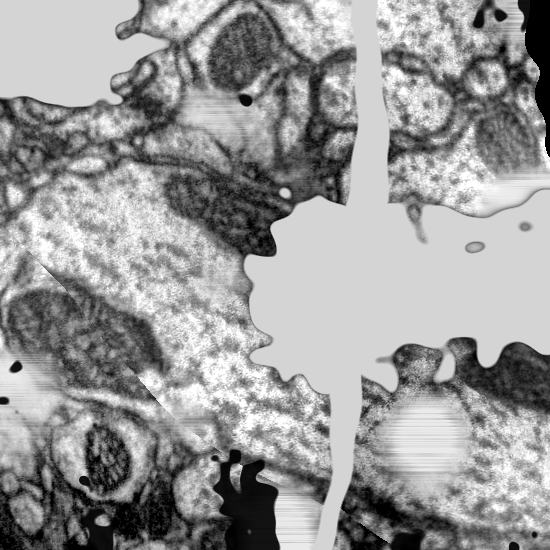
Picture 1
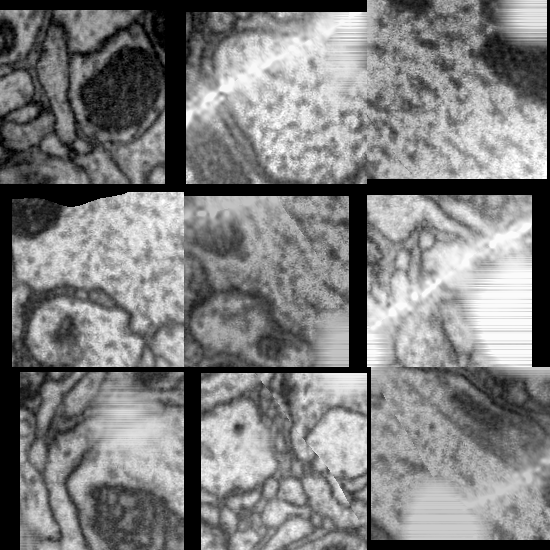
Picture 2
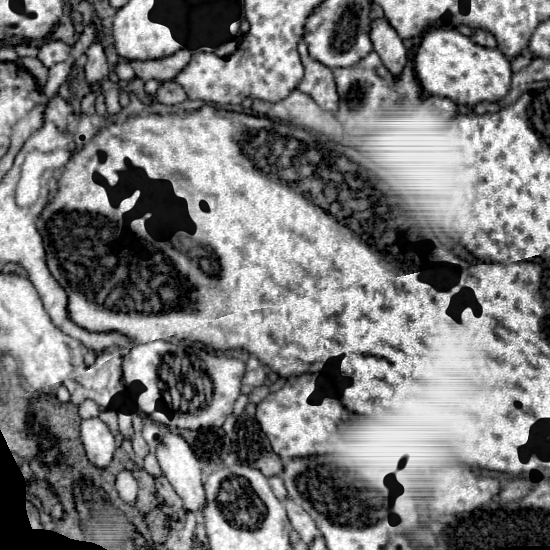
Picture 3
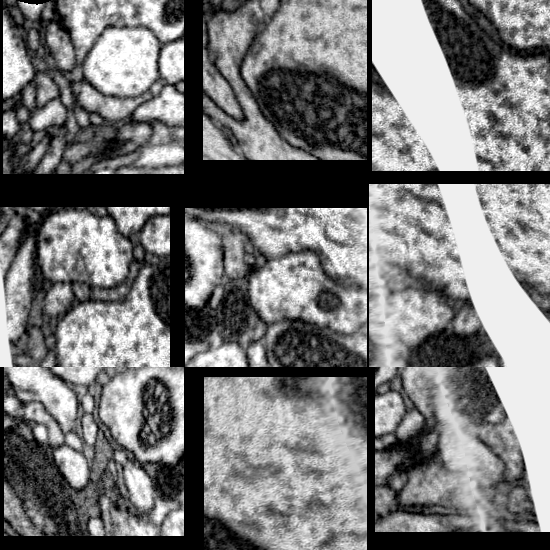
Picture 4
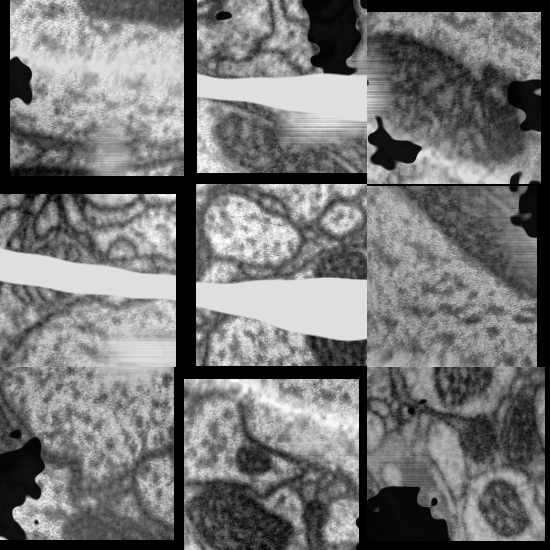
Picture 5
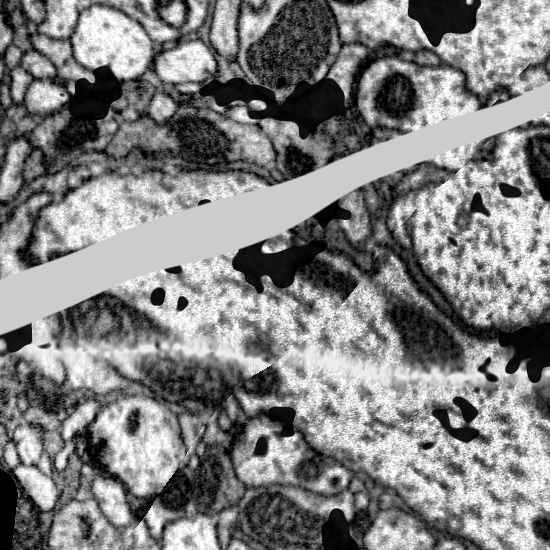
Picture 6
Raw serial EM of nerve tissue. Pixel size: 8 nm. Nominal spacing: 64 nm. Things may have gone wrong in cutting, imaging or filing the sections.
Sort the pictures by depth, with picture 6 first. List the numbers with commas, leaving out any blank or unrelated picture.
6, 2, 4, 1, 5, 3

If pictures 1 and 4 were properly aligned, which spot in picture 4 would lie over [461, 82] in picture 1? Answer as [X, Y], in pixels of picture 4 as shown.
[137, 233]

